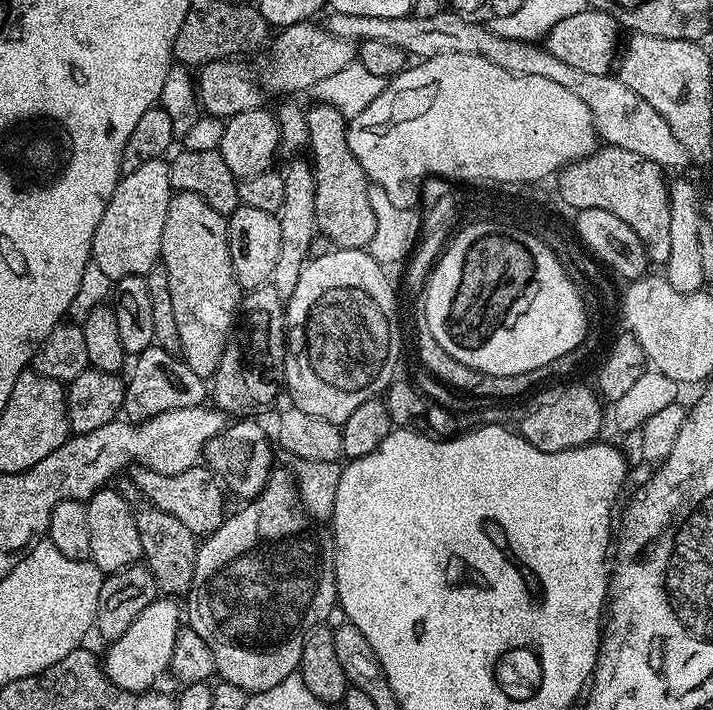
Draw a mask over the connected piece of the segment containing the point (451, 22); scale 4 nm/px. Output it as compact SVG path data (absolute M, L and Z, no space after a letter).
M445 10L433 16L409 14L402 18L366 18L362 14L342 14L332 12L326 21L330 34L343 40L361 42L374 39L388 42L396 46L412 58L427 58L442 54L474 54L494 62L494 66L502 66L502 70L512 72L516 76L537 76L550 78L550 82L558 82L566 86L566 90L574 90L582 102L586 102L586 110L596 123L597 137L605 145L622 150L634 150L634 154L642 154L642 158L650 158L650 162L660 165L665 170L689 167L690 161L682 142L674 138L674 130L666 126L666 118L646 102L646 98L638 98L630 86L621 82L616 74L585 74L583 70L574 70L574 66L566 66L564 62L554 58L548 49L539 43L507 40L491 32L483 23L475 24L475 19L465 18L461 13Z

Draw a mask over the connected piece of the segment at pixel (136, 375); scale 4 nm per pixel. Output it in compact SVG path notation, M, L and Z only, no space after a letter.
M153 346L142 350L135 357L136 364L140 368L134 369L129 376L126 376L124 386L122 412L129 421L148 420L166 410L198 408L209 399L210 388L205 377L194 374L194 370L190 370L190 366L183 363L179 355L171 356L167 350L169 349L164 346Z

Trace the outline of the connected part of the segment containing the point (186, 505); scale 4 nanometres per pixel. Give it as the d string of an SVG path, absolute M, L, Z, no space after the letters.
M132 464L128 466L126 476L127 479L135 482L140 492L144 493L145 500L166 510L166 514L178 518L178 522L182 522L186 530L193 532L197 538L211 536L224 520L226 515L225 493L222 491L221 481L203 465L196 465L190 471L182 471L179 475L164 475L148 467L142 467L140 464Z

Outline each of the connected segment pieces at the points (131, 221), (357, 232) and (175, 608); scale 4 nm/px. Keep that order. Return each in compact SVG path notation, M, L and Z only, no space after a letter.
M167 159L151 160L138 170L125 172L116 183L114 194L102 214L102 222L98 222L98 230L94 230L92 239L91 263L102 270L113 282L126 278L127 276L148 275L148 272L160 260L160 247L162 246L162 230L166 226L166 210L174 195L174 189L168 177Z
M313 103L305 111L306 130L308 131L307 151L312 152L310 157L311 171L316 180L316 197L314 206L316 207L316 227L319 235L325 236L329 240L329 245L338 248L362 248L367 249L374 237L375 214L370 206L370 194L368 187L370 181L368 175L362 170L358 158L354 158L354 150L350 150L348 141L348 120L342 113L328 104Z
M157 598L117 640L107 645L108 653L102 656L102 667L108 679L117 688L127 692L146 692L153 687L156 676L169 671L168 663L174 650L174 638L182 627L182 608L175 599Z

